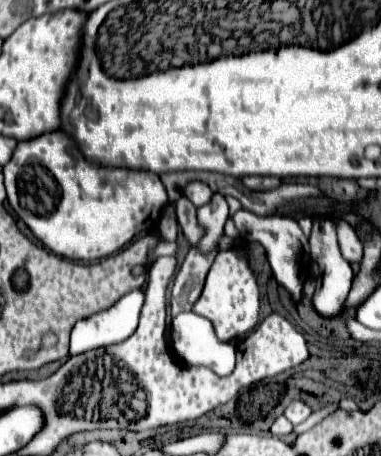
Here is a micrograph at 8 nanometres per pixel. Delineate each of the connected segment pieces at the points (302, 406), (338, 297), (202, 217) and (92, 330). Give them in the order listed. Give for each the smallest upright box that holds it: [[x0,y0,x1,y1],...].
[[285,400,311,426],[309,220,353,318],[197,192,229,252],[71,290,143,354]]

